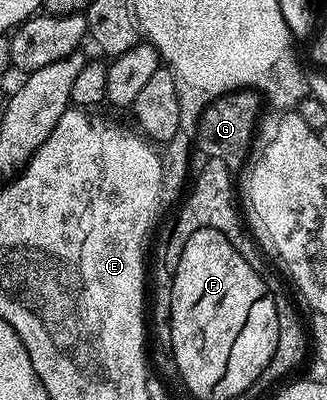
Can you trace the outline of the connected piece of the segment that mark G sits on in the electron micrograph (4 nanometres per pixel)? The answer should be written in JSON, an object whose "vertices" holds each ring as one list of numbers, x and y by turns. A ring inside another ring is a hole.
{"vertices":[[244,88,221,95,204,108,193,135,191,157,193,178,205,177,203,170,206,170,211,162,220,161,227,170,227,180,238,181,259,118,261,104,263,105,263,100,258,91]]}

